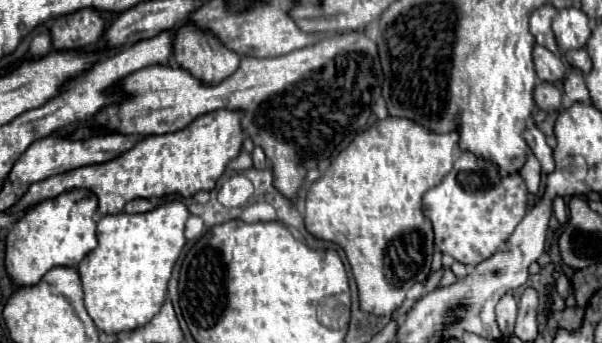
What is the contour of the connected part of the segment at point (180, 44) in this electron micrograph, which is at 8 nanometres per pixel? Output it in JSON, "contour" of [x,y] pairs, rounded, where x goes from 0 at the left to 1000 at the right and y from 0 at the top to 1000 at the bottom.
{"contour":[[[311,67],[294,85],[294,114],[291,114],[291,149],[287,149],[287,178],[314,207],[324,230],[331,230],[337,248],[364,248],[370,230],[384,224],[400,184],[400,166],[377,137],[370,137],[350,96],[331,90],[321,67]]]}

